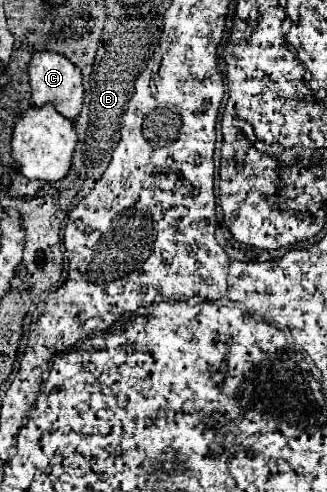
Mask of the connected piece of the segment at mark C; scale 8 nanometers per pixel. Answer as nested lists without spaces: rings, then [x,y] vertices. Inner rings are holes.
[[[33,52],[31,64],[29,64],[29,84],[31,84],[31,102],[33,106],[45,106],[51,102],[61,116],[67,120],[73,120],[79,116],[83,108],[83,84],[81,84],[81,72],[77,66],[73,66],[63,54],[59,52]]]

